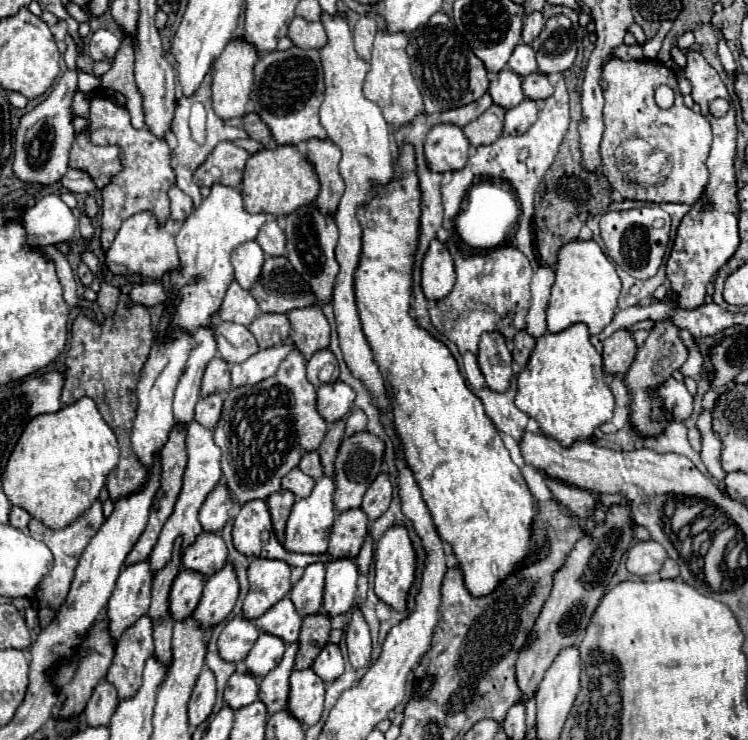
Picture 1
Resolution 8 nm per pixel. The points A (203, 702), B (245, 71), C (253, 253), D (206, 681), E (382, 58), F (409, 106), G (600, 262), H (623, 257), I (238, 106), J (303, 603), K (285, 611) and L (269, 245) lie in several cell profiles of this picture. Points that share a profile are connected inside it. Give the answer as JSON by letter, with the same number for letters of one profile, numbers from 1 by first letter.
{"A":1,"B":2,"C":3,"D":1,"E":4,"F":4,"G":5,"H":6,"I":2,"J":7,"K":8,"L":9}

